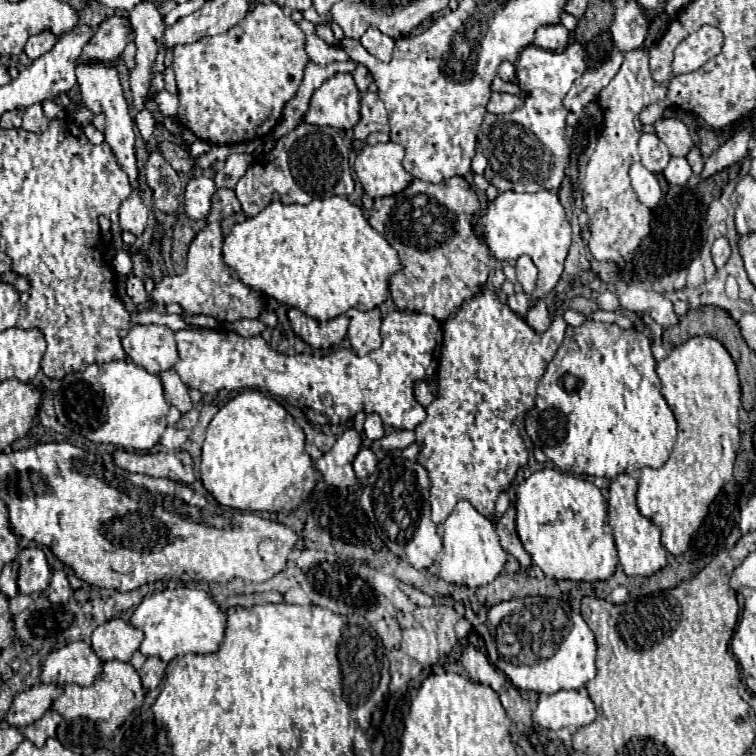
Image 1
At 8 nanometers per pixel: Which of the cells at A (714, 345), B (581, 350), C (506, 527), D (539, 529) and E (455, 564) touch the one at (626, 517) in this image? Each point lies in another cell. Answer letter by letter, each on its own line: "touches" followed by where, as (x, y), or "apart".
A: touches (648, 517)
B: touches (621, 473)
C: apart
D: touches (611, 527)
E: apart

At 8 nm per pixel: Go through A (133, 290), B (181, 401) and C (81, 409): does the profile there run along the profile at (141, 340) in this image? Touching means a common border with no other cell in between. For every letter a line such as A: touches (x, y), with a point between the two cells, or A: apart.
A: apart
B: touches (165, 371)
C: touches (143, 367)

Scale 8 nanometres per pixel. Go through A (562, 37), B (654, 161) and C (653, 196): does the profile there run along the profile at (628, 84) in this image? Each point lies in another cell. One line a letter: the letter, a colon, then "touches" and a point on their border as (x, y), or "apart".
A: apart
B: touches (637, 148)
C: touches (634, 190)

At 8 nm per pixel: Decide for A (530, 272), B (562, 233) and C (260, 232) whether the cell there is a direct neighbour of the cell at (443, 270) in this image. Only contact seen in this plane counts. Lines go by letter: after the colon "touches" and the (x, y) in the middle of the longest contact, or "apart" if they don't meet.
A: apart
B: touches (480, 234)
C: touches (390, 245)

